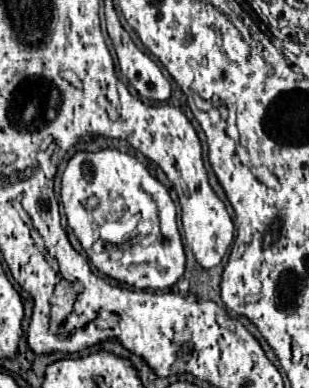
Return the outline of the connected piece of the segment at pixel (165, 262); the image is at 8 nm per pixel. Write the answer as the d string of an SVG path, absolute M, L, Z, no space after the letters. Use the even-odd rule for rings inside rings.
M105 148L101 152L77 152L65 172L63 172L63 182L61 182L61 202L65 208L67 224L75 232L77 240L85 248L91 264L105 276L123 282L127 286L139 288L139 290L167 290L171 288L185 272L185 250L181 242L181 234L177 230L177 208L167 192L167 188L149 174L149 170L137 162L133 156L123 154L119 150ZM140 214L136 232L147 234L135 234L130 240L118 245L108 244L105 252L95 252L91 250L93 244L100 239L100 228L107 220L129 220L131 216Z

